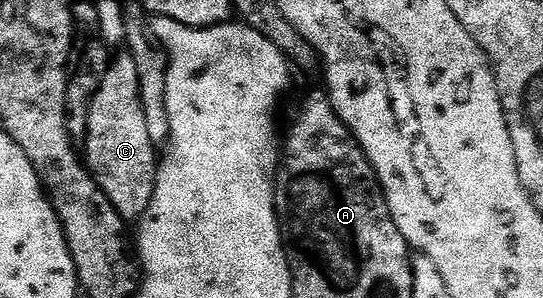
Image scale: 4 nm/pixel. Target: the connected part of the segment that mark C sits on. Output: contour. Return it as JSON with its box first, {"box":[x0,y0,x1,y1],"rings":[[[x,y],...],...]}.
{"box":[84,51,159,223],"rings":[[[128,51],[115,56],[111,60],[108,71],[102,76],[102,82],[90,105],[90,118],[86,124],[86,140],[84,142],[84,160],[96,183],[108,195],[112,207],[122,216],[127,223],[137,222],[148,211],[154,198],[154,183],[158,179],[159,154],[153,139],[148,135],[148,119],[144,117],[144,103],[140,93],[140,71],[136,59]]]}

